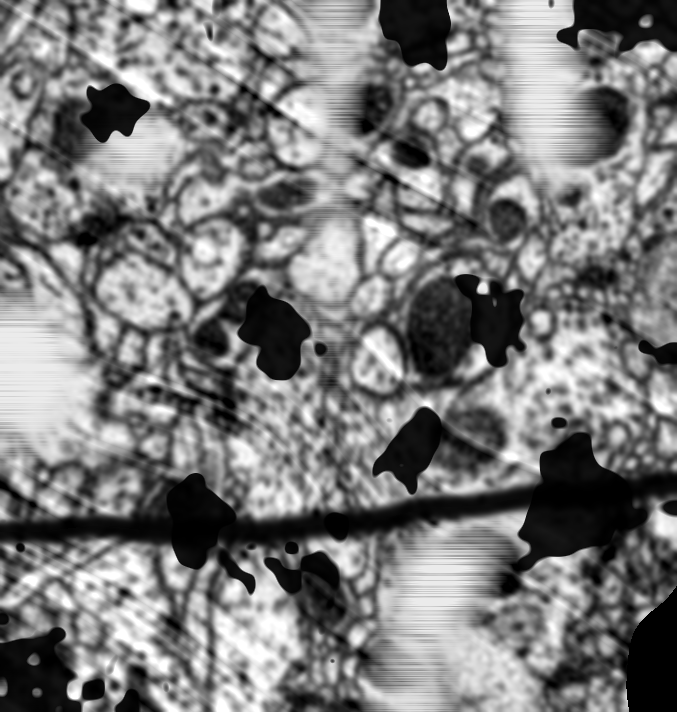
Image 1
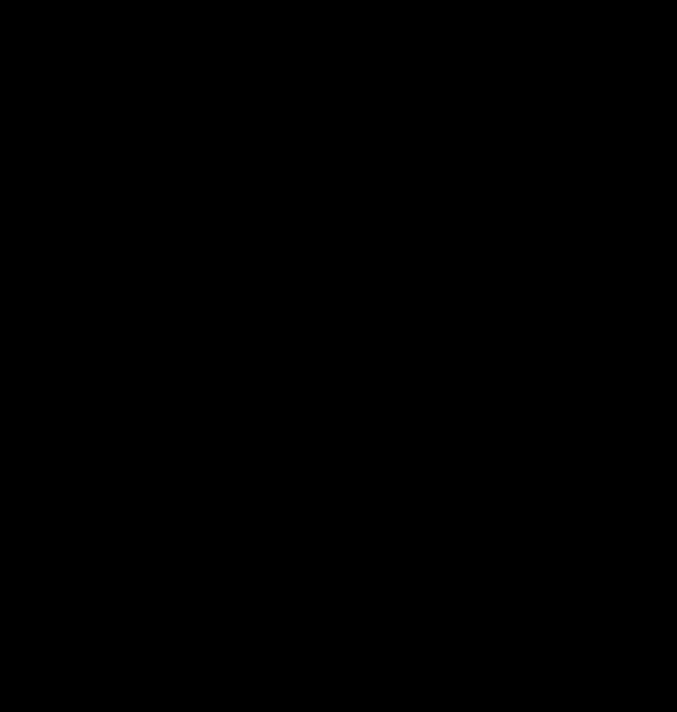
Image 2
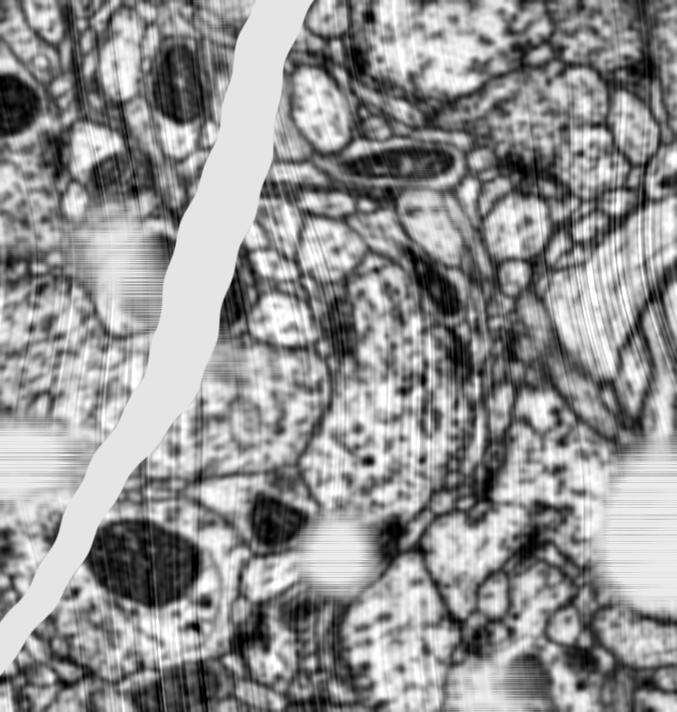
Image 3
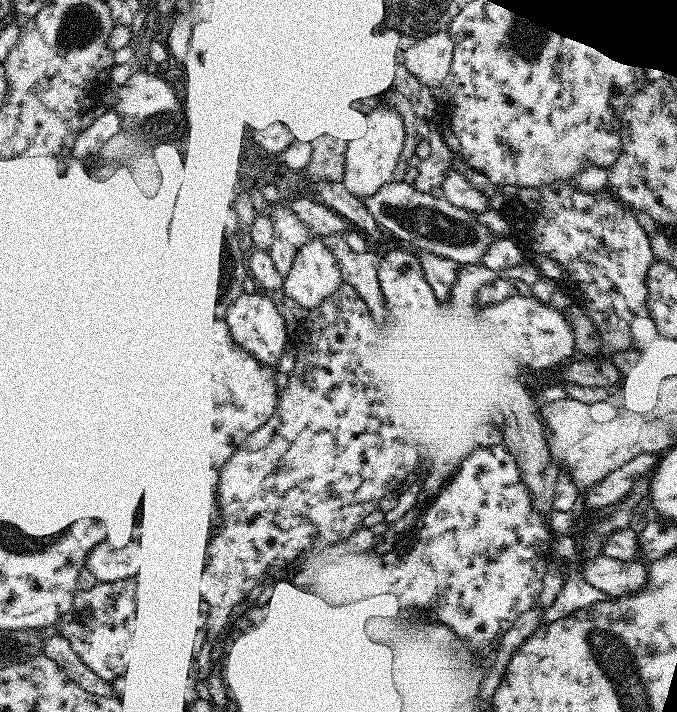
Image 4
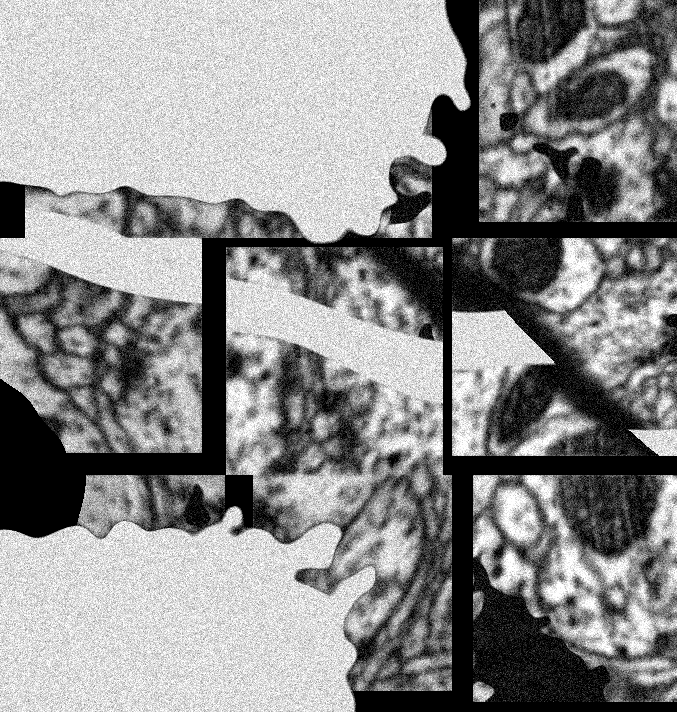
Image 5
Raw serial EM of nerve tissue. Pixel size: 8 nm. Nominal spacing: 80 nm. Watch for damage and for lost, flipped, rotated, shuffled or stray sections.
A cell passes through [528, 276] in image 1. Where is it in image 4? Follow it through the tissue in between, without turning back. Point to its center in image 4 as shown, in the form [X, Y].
[103, 130]

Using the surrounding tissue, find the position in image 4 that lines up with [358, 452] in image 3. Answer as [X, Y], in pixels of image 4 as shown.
[294, 471]

